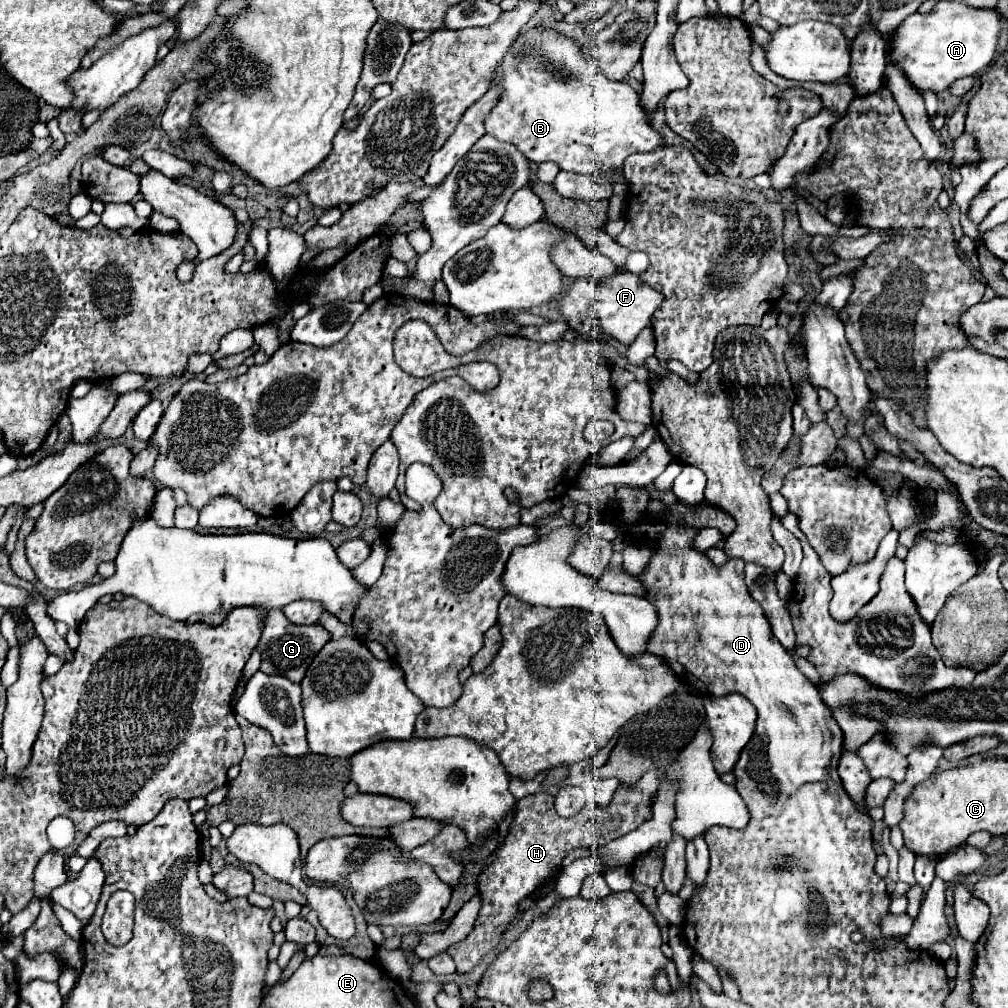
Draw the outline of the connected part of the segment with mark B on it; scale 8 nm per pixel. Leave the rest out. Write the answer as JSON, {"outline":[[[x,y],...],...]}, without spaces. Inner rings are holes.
{"outline":[[[553,28],[547,30],[529,30],[519,34],[519,40],[503,60],[493,82],[503,84],[503,94],[499,104],[493,108],[485,120],[487,134],[497,140],[515,144],[529,160],[555,162],[561,170],[571,170],[579,174],[599,174],[607,168],[621,168],[623,160],[635,152],[653,152],[657,146],[663,146],[663,136],[653,128],[649,114],[639,104],[639,94],[627,82],[607,80],[601,68],[585,58],[573,38],[567,38]],[[523,46],[537,46],[537,50],[525,56],[521,62],[513,60],[513,52]]]}

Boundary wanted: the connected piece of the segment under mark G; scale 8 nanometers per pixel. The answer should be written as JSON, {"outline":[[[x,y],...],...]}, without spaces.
{"outline":[[[271,610],[265,618],[265,630],[261,634],[261,640],[257,644],[261,652],[261,672],[267,674],[279,674],[289,678],[291,682],[301,682],[313,656],[331,640],[329,632],[317,622],[311,626],[297,626],[287,620],[287,616],[281,610]]]}

